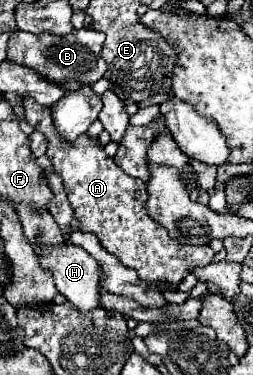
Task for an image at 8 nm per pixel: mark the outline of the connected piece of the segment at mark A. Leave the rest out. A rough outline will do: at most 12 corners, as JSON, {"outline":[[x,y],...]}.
{"outline":[[24,96],[48,138],[74,228],[150,286],[212,262],[148,216],[146,184],[82,134],[64,142],[48,106]]}

